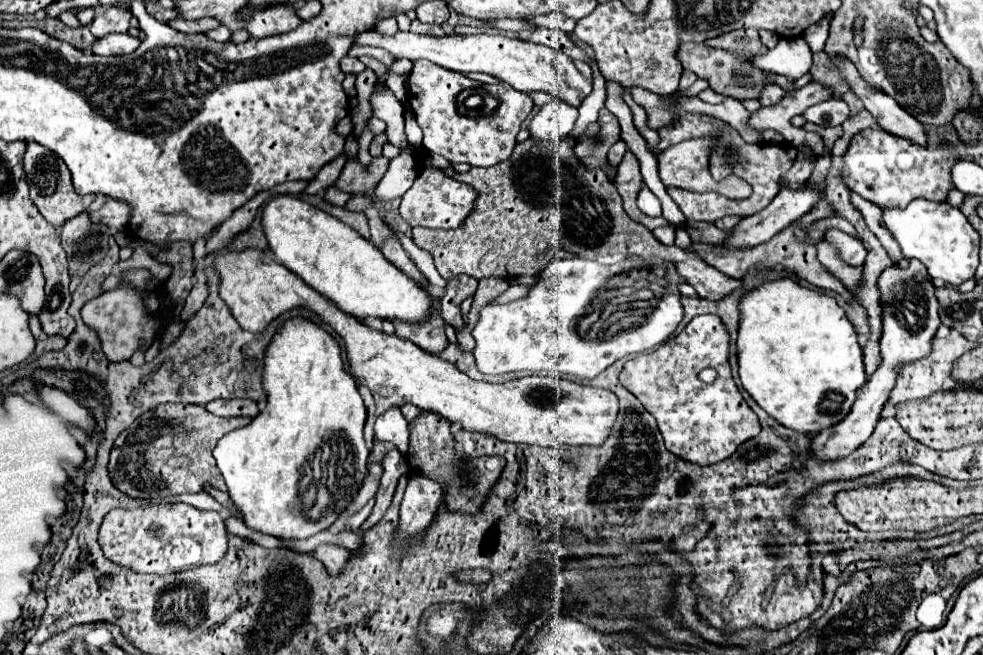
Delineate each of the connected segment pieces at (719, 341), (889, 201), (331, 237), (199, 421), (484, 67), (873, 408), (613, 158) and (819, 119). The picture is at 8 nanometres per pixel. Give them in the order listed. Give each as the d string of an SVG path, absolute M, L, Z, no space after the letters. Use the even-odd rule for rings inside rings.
M700 315L700 317L694 317L680 335L662 343L656 351L638 355L626 361L620 375L622 385L628 391L632 391L640 399L640 403L646 407L646 411L650 411L654 419L658 421L658 429L664 437L666 447L676 457L698 463L698 465L712 465L730 457L738 449L740 443L744 443L746 439L752 439L760 431L756 413L748 407L742 393L738 393L738 387L730 375L728 339L730 339L728 331L716 315ZM706 367L712 367L718 373L718 377L712 383L702 383L698 379L698 373Z
M882 127L864 129L858 135L854 135L854 139L850 141L846 153L842 155L842 175L840 177L852 191L856 191L860 197L864 197L868 201L874 201L878 207L906 207L906 203L910 203L916 197L946 201L948 191L954 189L952 167L960 161L954 155L954 151L956 151L954 143L948 143L948 141L918 145L918 143L912 143L910 139L890 135Z
M294 195L272 197L262 207L262 229L264 229L264 235L266 235L272 255L282 265L286 265L290 271L294 271L298 277L302 277L320 295L326 295L338 309L342 309L348 315L354 315L358 319L372 315L372 317L380 317L380 319L390 319L390 321L392 319L422 321L422 317L426 317L438 301L438 297L424 291L420 285L416 285L416 281L408 279L402 271L396 271L396 267L384 259L384 255L380 253L378 247L374 247L370 241L362 239L346 223L338 221L336 217L324 213L318 207L312 207L310 203L306 203Z
M158 405L140 415L114 441L108 463L110 479L120 491L138 499L204 493L202 485L206 483L226 493L226 483L216 467L212 451L228 431L248 423L250 417L216 417L202 405Z
M374 29L362 31L354 37L354 43L358 45L370 45L370 47L382 47L390 51L394 57L408 57L410 61L428 59L444 69L470 73L490 73L498 77L500 81L516 87L518 91L546 91L552 97L566 99L566 103L580 107L582 99L592 91L592 83L580 75L580 71L574 67L574 63L562 55L560 51L554 51L552 47L522 41L522 39L508 39L504 35L416 35L412 31L398 31L396 35L382 35Z
M906 259L902 263L894 263L894 267L890 265L888 269L882 271L876 285L882 307L882 335L878 341L882 359L872 377L858 389L858 397L850 413L834 427L820 431L818 435L812 437L812 451L822 461L846 457L850 451L854 451L854 447L860 447L872 435L880 419L882 407L888 401L890 391L894 389L900 367L928 357L932 351L932 339L940 327L940 315L938 315L940 305L934 295L936 287L932 283L932 277L928 275L926 265L922 265L918 259Z
M618 139L618 141L610 147L610 151L608 151L608 161L616 167L616 165L622 161L624 153L626 153L626 141L624 141L624 139Z
M828 99L828 101L822 101L818 105L812 105L808 107L802 117L810 123L816 123L816 125L822 125L822 127L836 127L840 125L846 117L850 115L850 109L844 101L840 99Z

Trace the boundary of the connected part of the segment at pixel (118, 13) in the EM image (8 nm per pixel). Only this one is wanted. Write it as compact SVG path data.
M108 7L104 13L98 13L90 23L90 31L94 37L104 37L110 33L126 33L130 23L130 11L122 7Z

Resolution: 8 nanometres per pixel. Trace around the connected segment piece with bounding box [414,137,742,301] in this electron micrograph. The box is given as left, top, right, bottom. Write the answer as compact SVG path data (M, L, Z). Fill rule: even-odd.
M530 137L518 143L506 161L496 163L494 167L472 167L470 171L456 173L454 177L472 185L480 193L474 215L470 215L462 227L450 231L414 227L414 243L432 253L434 265L444 279L460 273L474 279L516 279L520 275L538 275L544 263L538 261L536 255L544 249L556 247L604 265L620 263L630 255L640 255L644 259L668 259L700 297L712 301L718 301L732 289L742 287L738 279L732 279L698 259L692 249L658 243L650 229L626 215L622 197L604 171L588 169L574 151L560 157L554 143L534 141Z

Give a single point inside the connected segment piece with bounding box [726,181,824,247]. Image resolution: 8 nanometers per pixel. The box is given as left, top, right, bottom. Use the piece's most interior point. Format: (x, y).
(789, 205)

